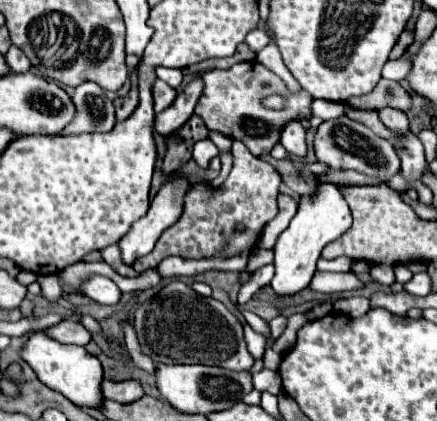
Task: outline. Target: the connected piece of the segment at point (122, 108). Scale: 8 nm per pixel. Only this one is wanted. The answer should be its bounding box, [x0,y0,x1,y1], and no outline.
[114,72,138,122]

